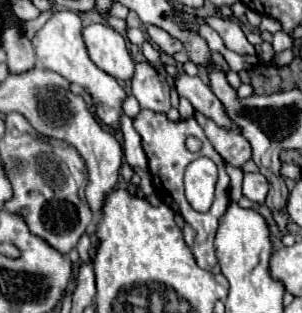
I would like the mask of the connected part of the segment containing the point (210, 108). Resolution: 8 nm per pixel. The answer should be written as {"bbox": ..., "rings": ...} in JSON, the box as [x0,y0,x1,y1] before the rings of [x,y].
{"bbox":[165,66,239,130],"rings":[[[165,66],[167,74],[171,78],[177,78],[177,92],[179,96],[187,98],[195,110],[199,110],[203,116],[211,118],[217,126],[223,126],[225,130],[239,130],[235,122],[231,122],[231,116],[227,110],[223,110],[223,104],[215,94],[211,94],[211,88],[201,82],[201,78],[191,78],[187,74],[179,74],[173,66]]]}

